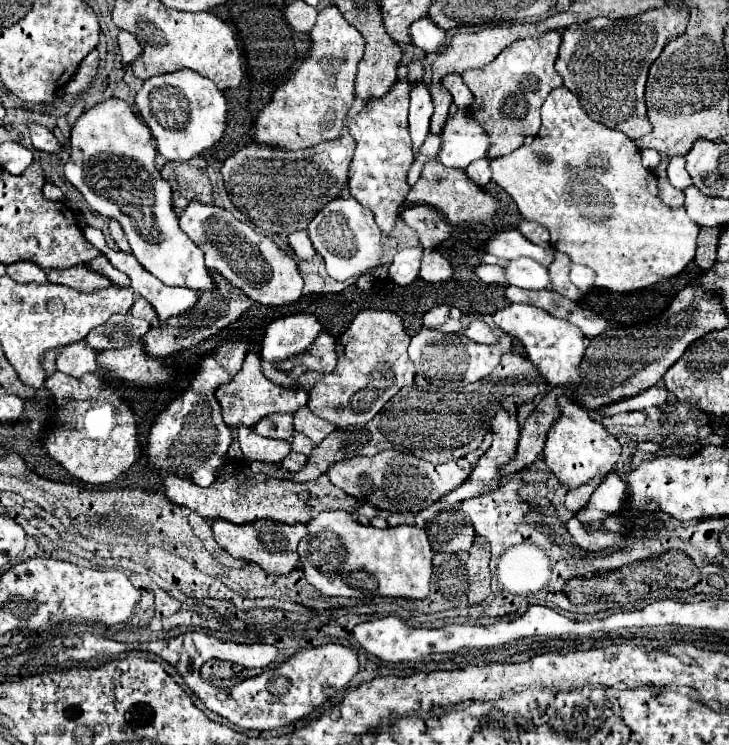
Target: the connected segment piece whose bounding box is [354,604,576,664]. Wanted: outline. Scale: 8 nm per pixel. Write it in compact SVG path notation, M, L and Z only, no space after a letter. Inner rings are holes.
M532 604L528 612L516 620L510 622L498 622L494 626L470 626L470 624L448 624L442 628L412 628L406 622L402 622L396 616L378 618L372 622L362 622L354 626L354 638L358 644L372 656L384 660L384 662L412 662L422 660L430 654L456 654L460 650L486 650L486 648L500 648L520 638L530 636L558 636L558 638L570 638L576 636L576 622L568 620L566 616L560 616L554 610L546 610L546 606Z

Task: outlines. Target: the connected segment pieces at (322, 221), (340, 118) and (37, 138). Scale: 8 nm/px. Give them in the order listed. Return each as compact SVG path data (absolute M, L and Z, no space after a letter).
M350 194L324 206L308 226L308 236L316 252L324 258L326 270L336 280L348 280L382 266L382 236L374 222L374 214L358 204Z
M328 4L320 10L310 40L310 56L290 80L276 88L270 102L256 116L250 134L254 144L302 150L326 140L336 140L344 132L346 114L354 102L354 78L356 66L364 54L364 38L350 22L346 22L334 4Z
M30 123L28 128L30 136L32 136L32 144L34 144L36 150L42 150L42 152L48 152L48 154L58 154L62 150L62 144L46 127Z

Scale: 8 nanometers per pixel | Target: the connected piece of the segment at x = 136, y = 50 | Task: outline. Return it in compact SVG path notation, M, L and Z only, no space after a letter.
M120 30L118 34L118 46L120 46L120 52L122 52L123 70L130 62L134 62L140 54L142 54L142 44L126 30Z

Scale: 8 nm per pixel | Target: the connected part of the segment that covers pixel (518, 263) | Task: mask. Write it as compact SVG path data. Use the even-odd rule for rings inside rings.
M518 258L502 264L506 268L506 278L512 286L526 290L546 290L550 288L550 272L546 266L532 258Z

